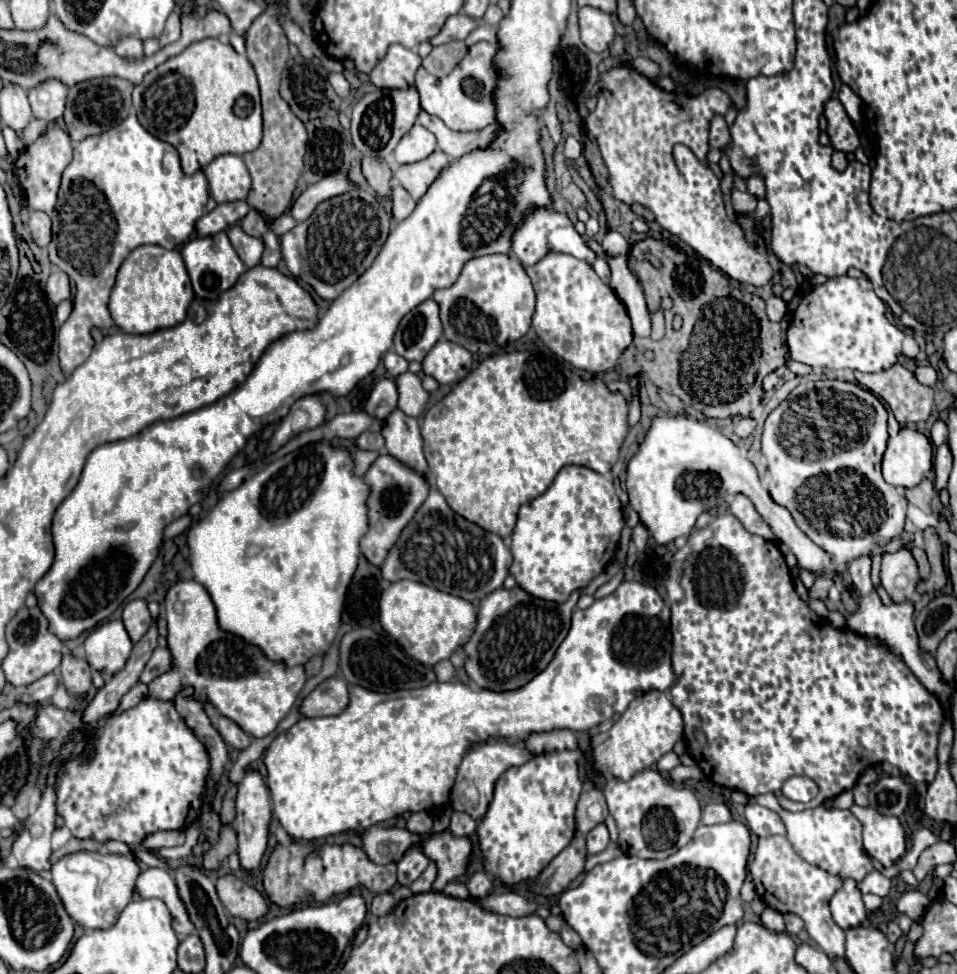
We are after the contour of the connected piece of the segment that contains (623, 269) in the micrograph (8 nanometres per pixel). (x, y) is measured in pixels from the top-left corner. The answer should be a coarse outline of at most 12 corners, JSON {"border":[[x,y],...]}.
{"border":[[593,239],[586,244],[608,258],[610,288],[624,302],[636,336],[650,336],[644,290],[626,256],[608,256]]}

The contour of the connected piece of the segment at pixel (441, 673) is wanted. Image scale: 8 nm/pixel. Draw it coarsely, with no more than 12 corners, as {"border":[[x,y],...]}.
{"border":[[450,660],[434,666],[438,682],[456,678],[456,670]]}

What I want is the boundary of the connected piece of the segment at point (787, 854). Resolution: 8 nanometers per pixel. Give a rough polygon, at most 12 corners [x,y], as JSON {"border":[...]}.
{"border":[[786,836],[760,838],[748,870],[758,896],[798,914],[830,958],[844,930],[828,902],[840,876],[804,862]]}

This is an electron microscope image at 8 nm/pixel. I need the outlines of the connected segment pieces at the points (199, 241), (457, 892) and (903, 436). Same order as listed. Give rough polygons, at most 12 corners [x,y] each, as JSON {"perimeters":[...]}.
{"perimeters":[[[226,232],[192,238],[182,258],[192,288],[216,300],[246,270]],[[450,882],[444,888],[446,896],[468,898],[468,888],[462,882]],[[902,428],[888,440],[884,480],[912,488],[932,468],[932,444]]]}

